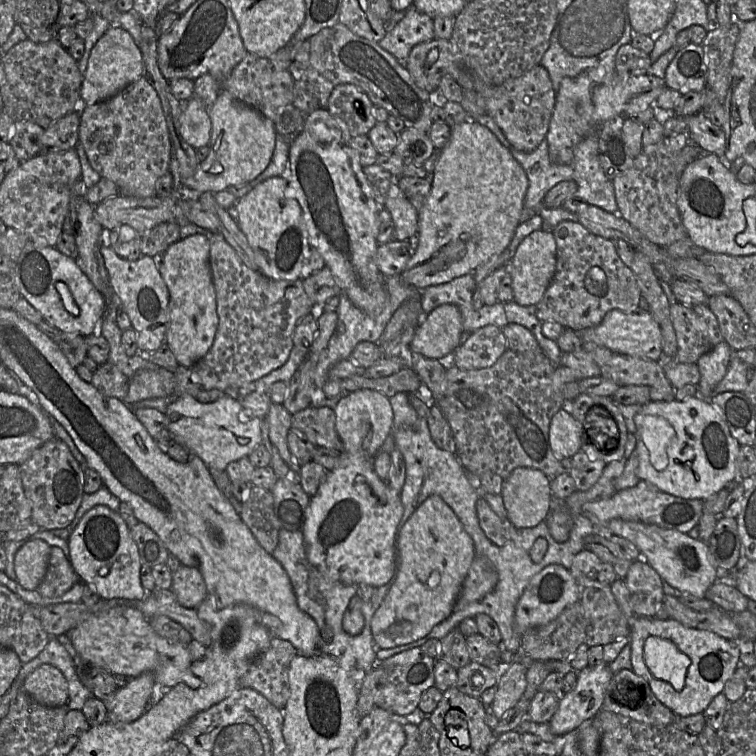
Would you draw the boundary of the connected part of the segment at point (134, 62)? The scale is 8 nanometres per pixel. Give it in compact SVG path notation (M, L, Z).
M109 26L93 46L83 75L80 96L86 106L107 100L143 76L143 57L128 31Z

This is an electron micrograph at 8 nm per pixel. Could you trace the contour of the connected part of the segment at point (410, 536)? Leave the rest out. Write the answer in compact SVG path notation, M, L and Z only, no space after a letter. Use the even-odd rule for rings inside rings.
M429 496L402 527L396 543L396 580L371 621L378 649L419 640L454 611L463 583L476 555L474 542L451 507L439 496Z

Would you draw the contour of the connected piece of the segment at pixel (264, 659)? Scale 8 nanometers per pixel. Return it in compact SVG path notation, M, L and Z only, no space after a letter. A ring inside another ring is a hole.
M273 637L268 649L249 662L240 687L256 690L283 711L290 696L290 662L298 653L291 642Z

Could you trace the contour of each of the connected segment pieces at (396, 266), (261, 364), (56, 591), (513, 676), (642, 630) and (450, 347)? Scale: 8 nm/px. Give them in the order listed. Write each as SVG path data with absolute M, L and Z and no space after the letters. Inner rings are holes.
M393 239L380 244L376 251L376 264L384 276L400 275L414 251L408 240Z
M211 233L209 242L210 270L216 292L219 325L210 350L193 368L201 378L204 390L218 389L223 392L231 386L240 388L284 365L294 347L295 327L303 316L313 310L314 304L304 290L302 277L296 280L270 279L246 266L221 233Z
M51 546L46 574L36 589L47 598L65 594L77 581L78 575L61 548Z
M519 663L511 664L497 684L497 691L491 704L495 716L499 720L519 701L526 685L526 667Z
M636 616L631 621L629 635L631 646L632 671L644 678L657 699L667 706L674 714L690 716L703 713L711 701L720 693L723 693L725 684L733 676L736 668L740 665L739 649L729 640L717 634L707 631L685 627L674 619L659 620L655 617ZM658 636L672 641L691 660L687 670L685 687L682 691L676 691L668 683L656 681L649 675L644 660L644 645L647 638Z
M441 304L418 325L410 347L425 357L440 359L455 352L463 333L462 317L454 304Z

